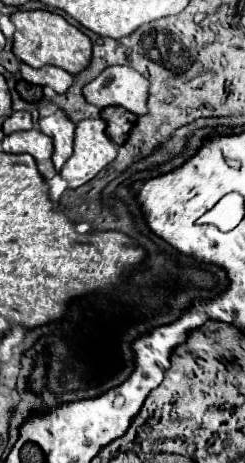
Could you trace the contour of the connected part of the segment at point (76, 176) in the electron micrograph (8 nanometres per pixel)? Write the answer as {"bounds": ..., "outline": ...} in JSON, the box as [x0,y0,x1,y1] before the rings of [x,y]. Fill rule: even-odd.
{"bounds":[59,118,117,188],"outline":[[[87,118],[77,124],[73,156],[59,172],[69,188],[83,186],[115,160],[117,146],[105,134],[105,128],[103,118]]]}

